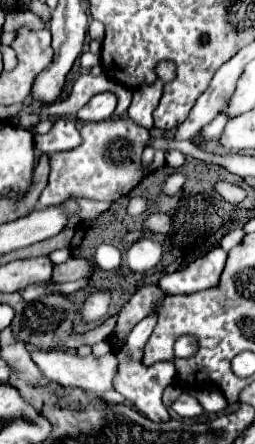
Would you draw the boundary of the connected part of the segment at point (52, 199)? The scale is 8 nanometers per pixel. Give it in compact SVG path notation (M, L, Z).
M118 117L100 123L86 123L80 133L84 139L80 147L66 153L54 153L50 157L52 171L48 185L40 195L42 207L58 205L70 197L84 197L92 201L116 201L122 195L130 193L144 177L140 157L144 151L144 143L150 139L148 129L136 125L128 117Z

